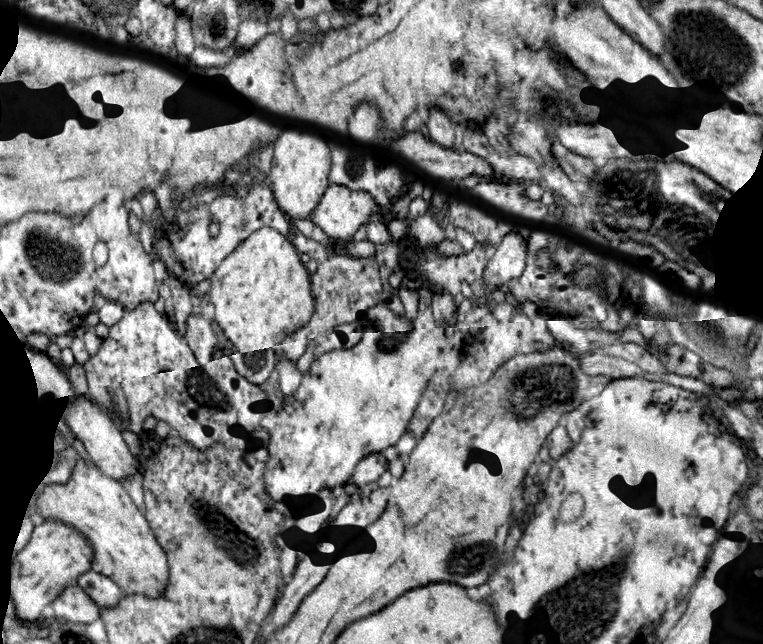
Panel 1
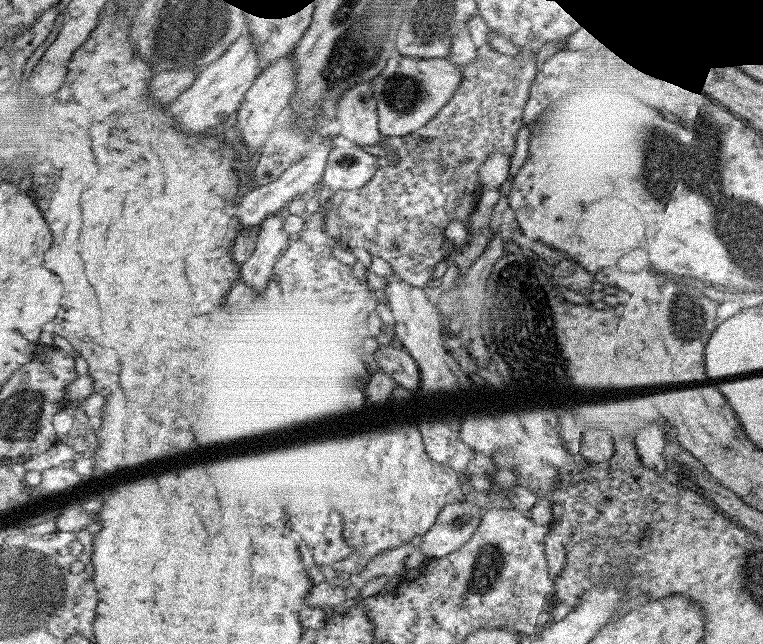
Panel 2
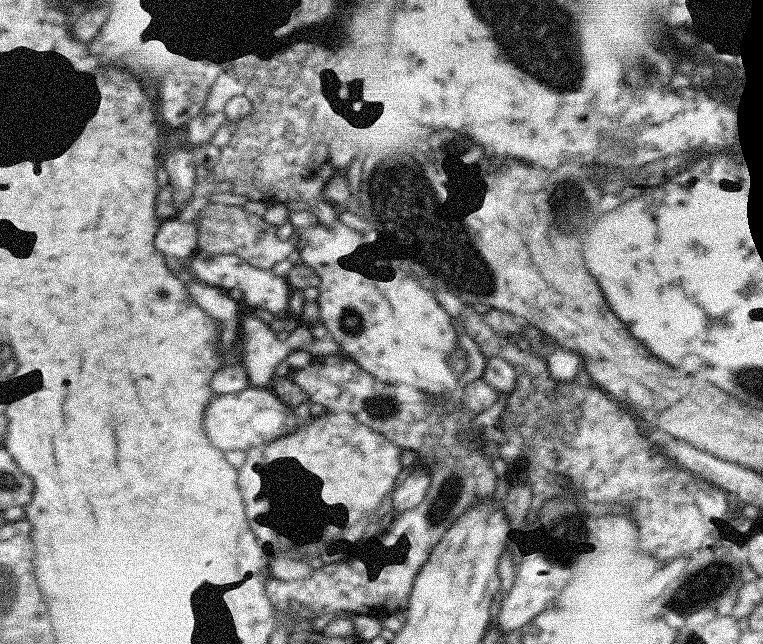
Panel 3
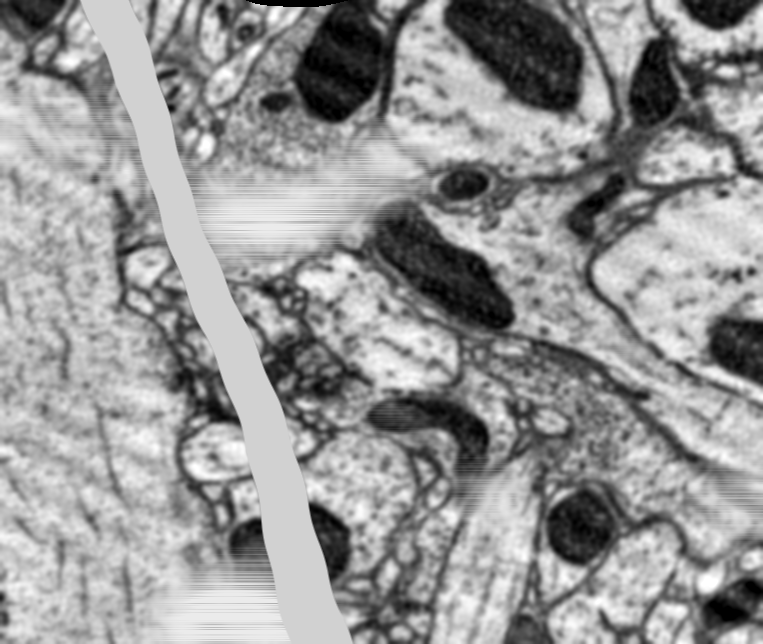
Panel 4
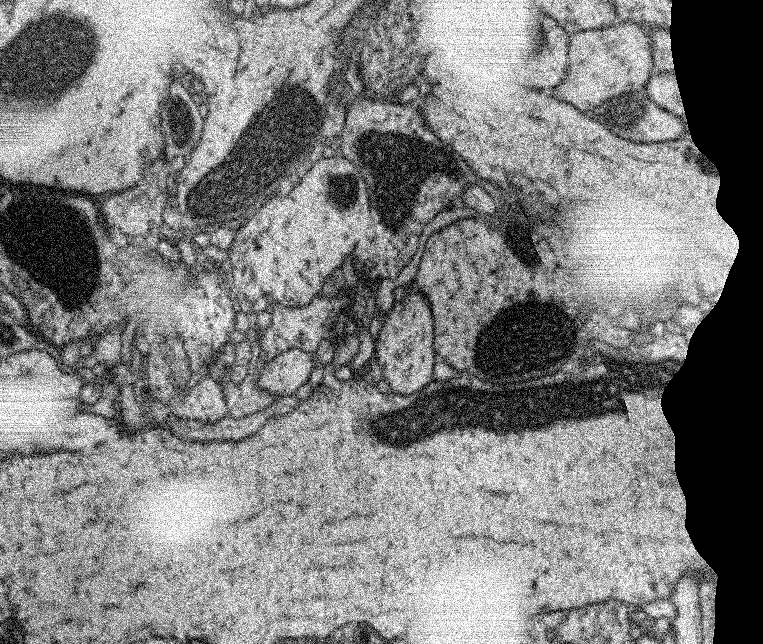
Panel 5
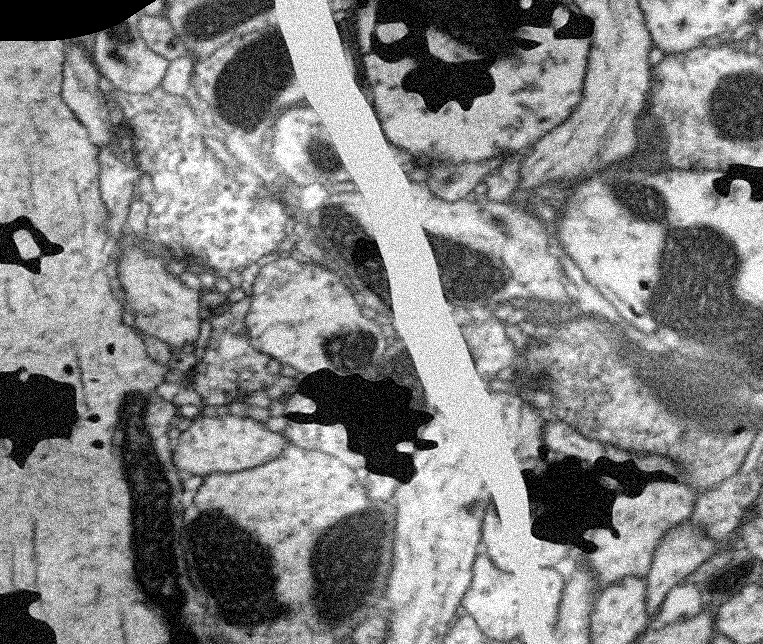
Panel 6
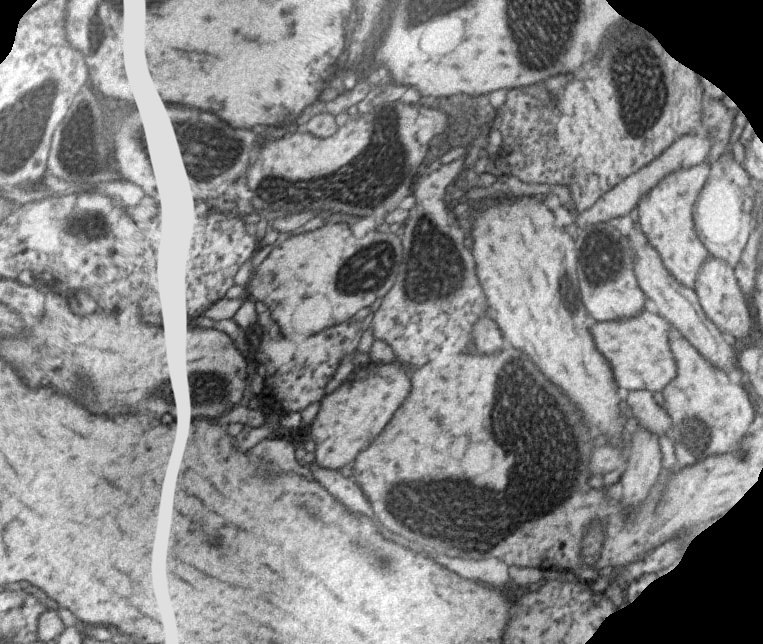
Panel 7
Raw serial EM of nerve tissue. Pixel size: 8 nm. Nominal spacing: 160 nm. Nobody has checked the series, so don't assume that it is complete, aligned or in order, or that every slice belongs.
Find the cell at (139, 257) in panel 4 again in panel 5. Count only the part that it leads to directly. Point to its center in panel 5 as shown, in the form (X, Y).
(205, 402)

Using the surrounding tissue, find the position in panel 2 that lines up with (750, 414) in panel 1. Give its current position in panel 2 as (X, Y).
(565, 79)

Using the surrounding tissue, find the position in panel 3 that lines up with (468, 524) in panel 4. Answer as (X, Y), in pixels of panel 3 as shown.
(450, 521)

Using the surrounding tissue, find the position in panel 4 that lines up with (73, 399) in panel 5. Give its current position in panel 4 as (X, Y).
(182, 116)

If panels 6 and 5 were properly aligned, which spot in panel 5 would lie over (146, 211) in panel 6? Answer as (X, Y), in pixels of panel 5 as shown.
(169, 391)

